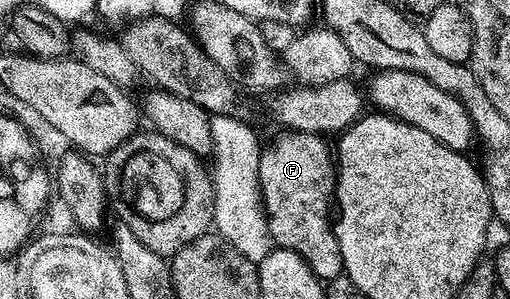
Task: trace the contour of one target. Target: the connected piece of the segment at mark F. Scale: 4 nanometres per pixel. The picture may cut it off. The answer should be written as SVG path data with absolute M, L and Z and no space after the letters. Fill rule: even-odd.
M292 131L284 135L277 147L268 148L259 159L261 204L269 219L274 246L295 251L321 282L328 283L343 273L343 255L331 224L335 157L324 136Z

